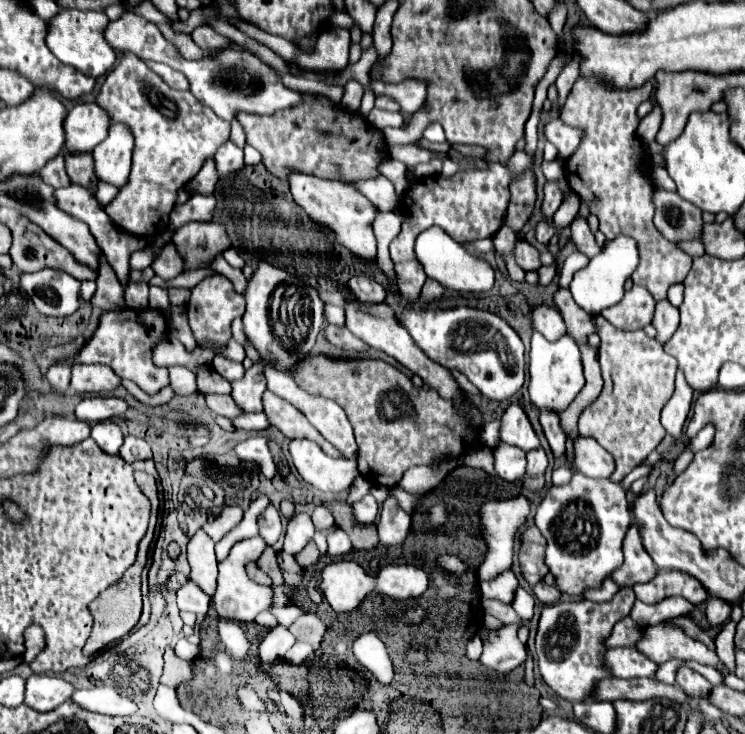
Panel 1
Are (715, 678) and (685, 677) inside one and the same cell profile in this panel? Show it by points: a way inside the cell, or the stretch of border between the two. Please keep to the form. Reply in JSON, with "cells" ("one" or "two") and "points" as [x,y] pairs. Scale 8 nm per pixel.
{"cells":"two","points":[[686,663],[690,668],[705,676],[706,680],[713,687]]}

